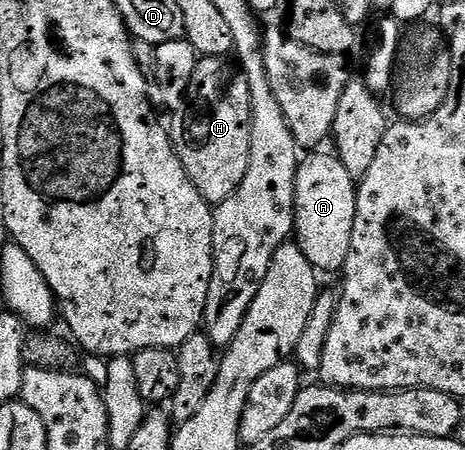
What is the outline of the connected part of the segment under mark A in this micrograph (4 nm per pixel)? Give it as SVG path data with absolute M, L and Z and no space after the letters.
M318 149L301 160L296 173L296 193L294 194L294 233L293 242L298 244L300 253L308 257L315 271L341 272L344 261L348 261L348 249L352 249L352 225L356 225L356 201L358 189L356 181L348 169L339 161L337 154L326 149Z

